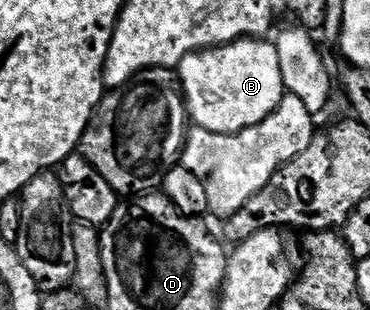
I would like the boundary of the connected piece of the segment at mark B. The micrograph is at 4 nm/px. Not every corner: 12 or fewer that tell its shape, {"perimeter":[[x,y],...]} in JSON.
{"perimeter":[[268,39],[186,55],[191,120],[237,133],[286,92]]}

